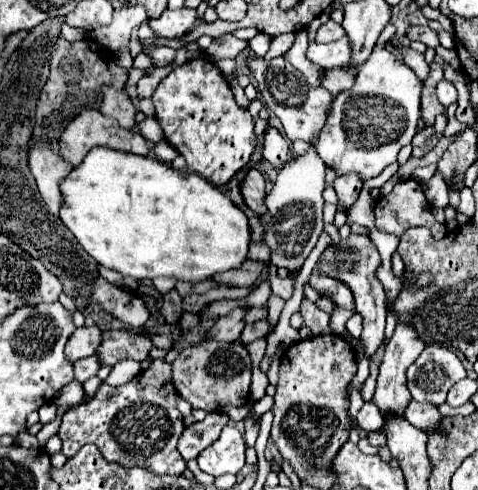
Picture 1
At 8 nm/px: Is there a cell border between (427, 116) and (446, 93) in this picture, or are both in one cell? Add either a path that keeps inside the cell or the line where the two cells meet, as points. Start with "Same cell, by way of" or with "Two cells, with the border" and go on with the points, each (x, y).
Two cells, with the border (444, 79), (442, 81), (439, 81), (439, 84), (436, 88), (436, 94), (438, 102), (441, 103), (441, 105), (443, 105), (445, 109)

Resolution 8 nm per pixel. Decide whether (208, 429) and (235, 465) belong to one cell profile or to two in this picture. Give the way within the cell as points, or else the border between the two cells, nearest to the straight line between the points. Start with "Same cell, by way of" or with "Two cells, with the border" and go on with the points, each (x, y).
Two cells, with the border (196, 459), (203, 449), (209, 447), (211, 443), (214, 443), (219, 438), (223, 427), (227, 425)

